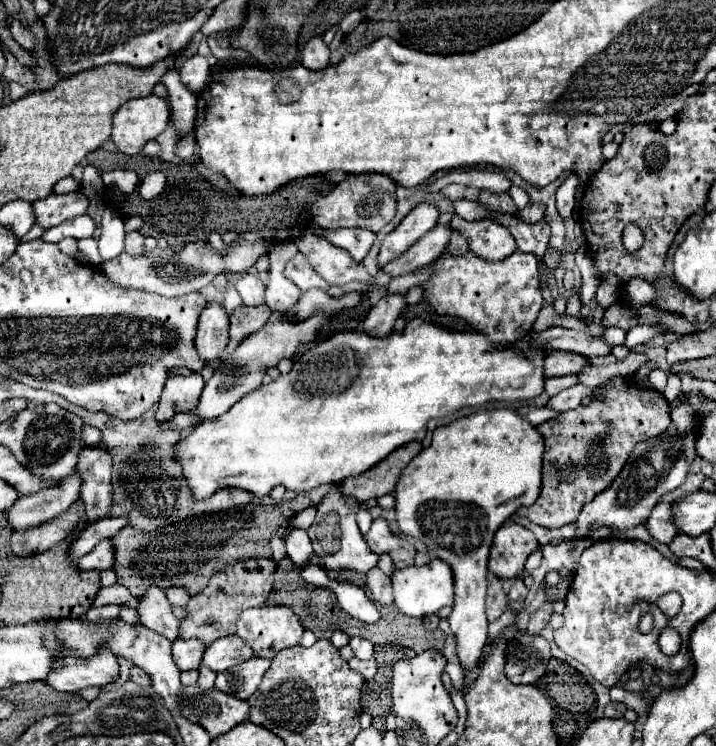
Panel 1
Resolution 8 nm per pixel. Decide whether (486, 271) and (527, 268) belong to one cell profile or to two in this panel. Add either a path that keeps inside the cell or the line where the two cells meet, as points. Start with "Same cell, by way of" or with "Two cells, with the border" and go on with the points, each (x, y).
Same cell, by way of (506, 269)

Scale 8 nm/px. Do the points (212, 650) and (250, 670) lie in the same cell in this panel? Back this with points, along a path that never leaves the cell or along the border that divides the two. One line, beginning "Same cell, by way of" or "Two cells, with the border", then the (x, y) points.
Two cells, with the border (217, 673), (223, 672), (224, 670), (228, 670), (228, 668), (241, 664), (241, 661), (251, 660), (254, 657)

